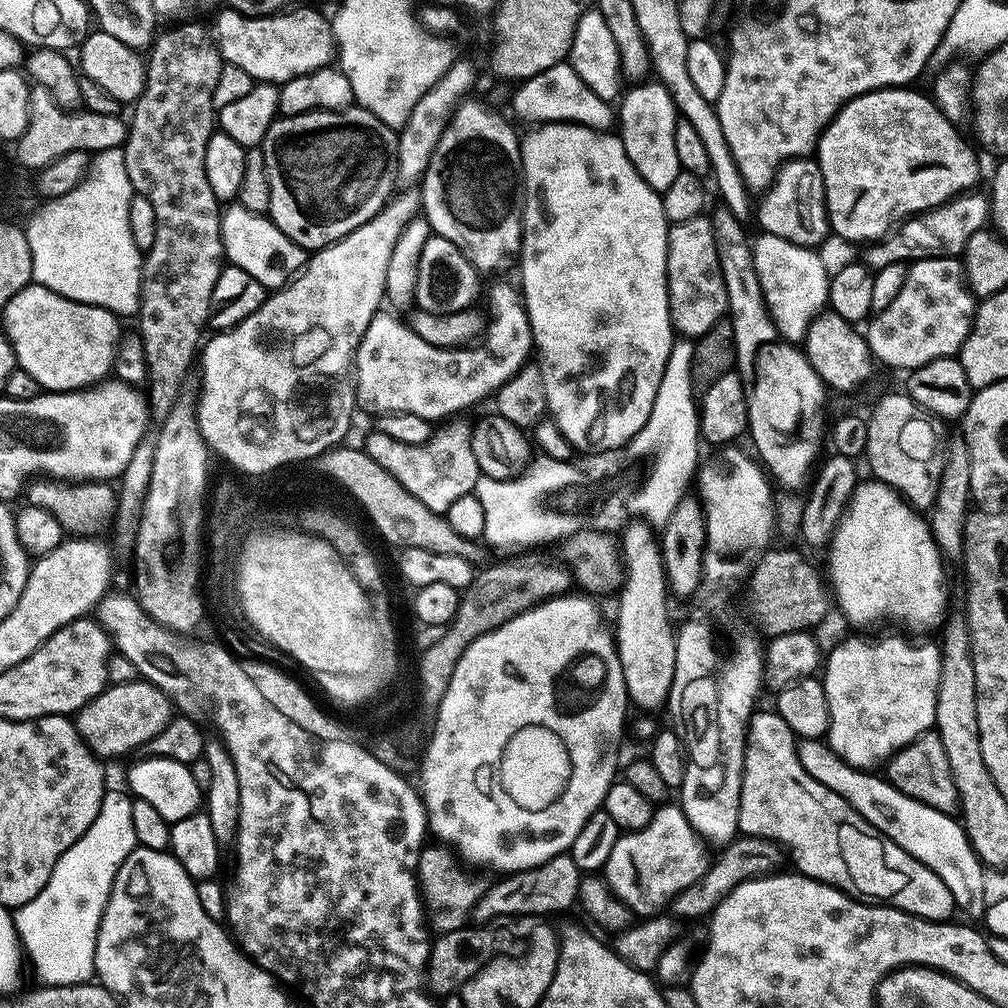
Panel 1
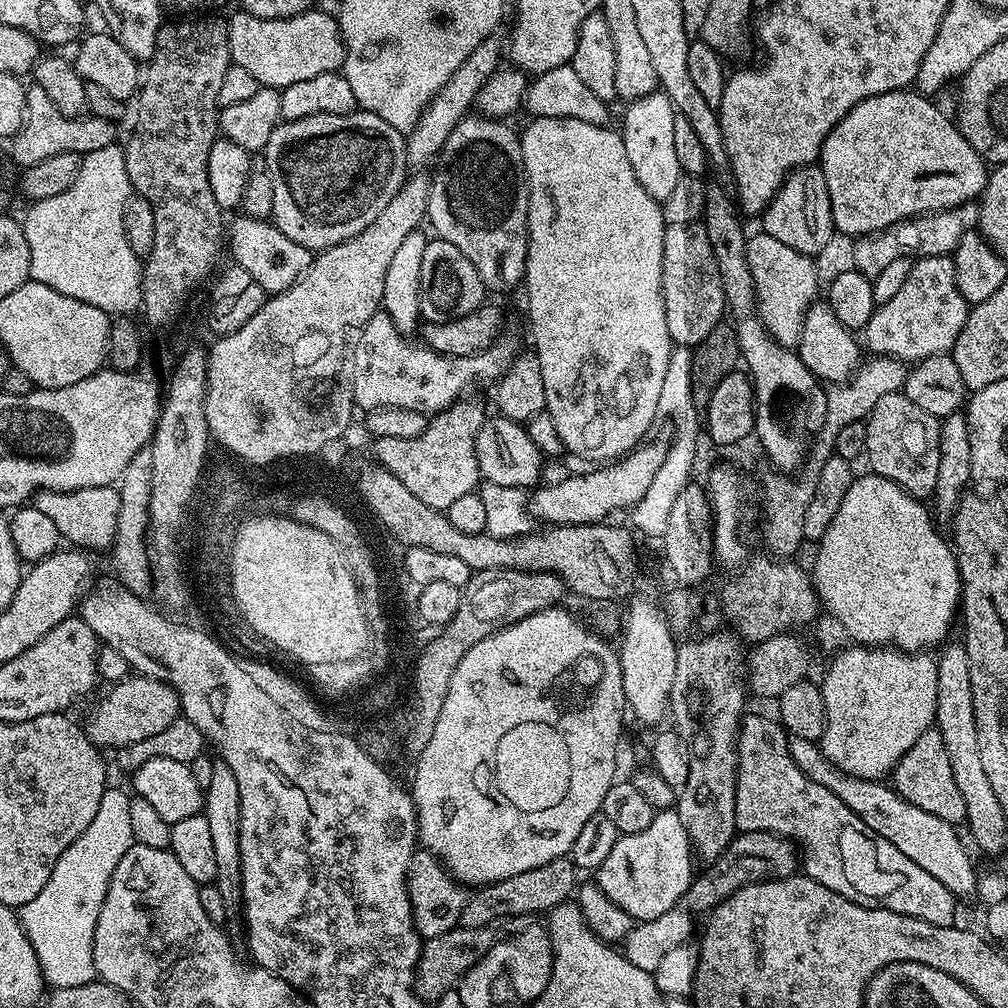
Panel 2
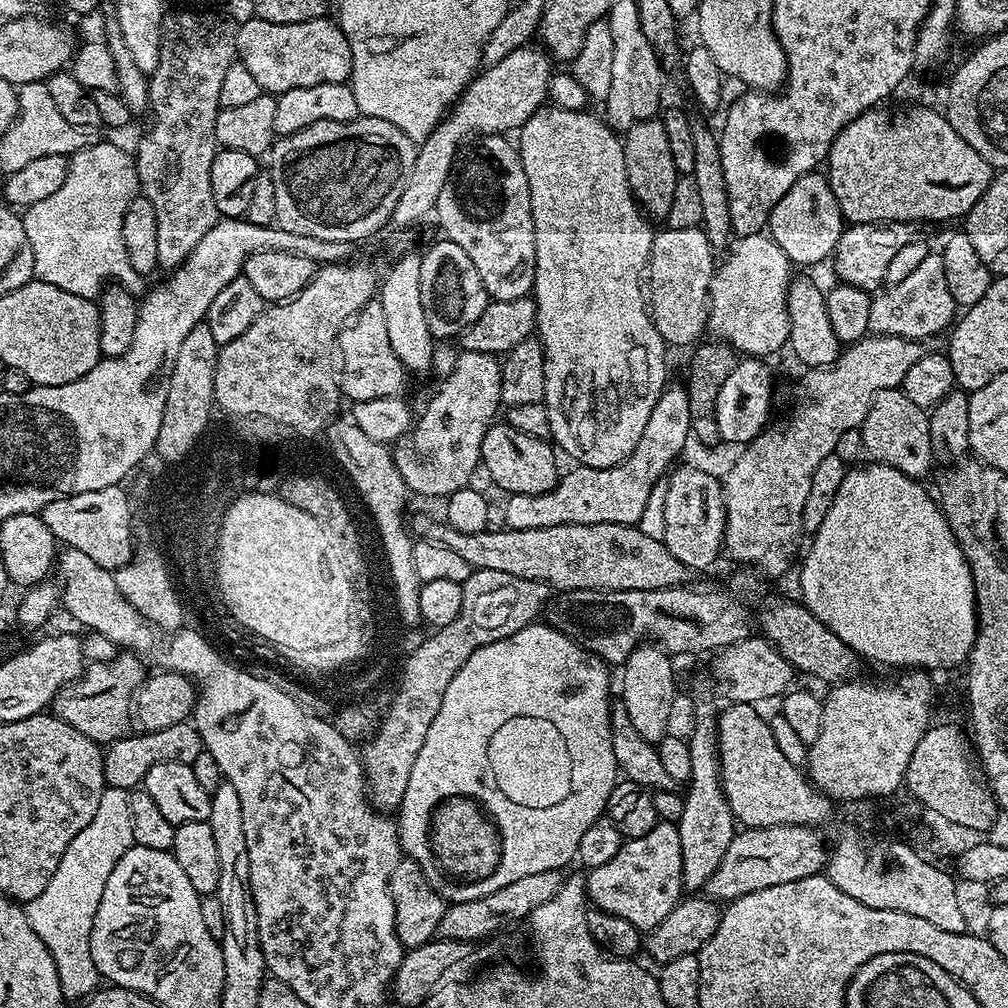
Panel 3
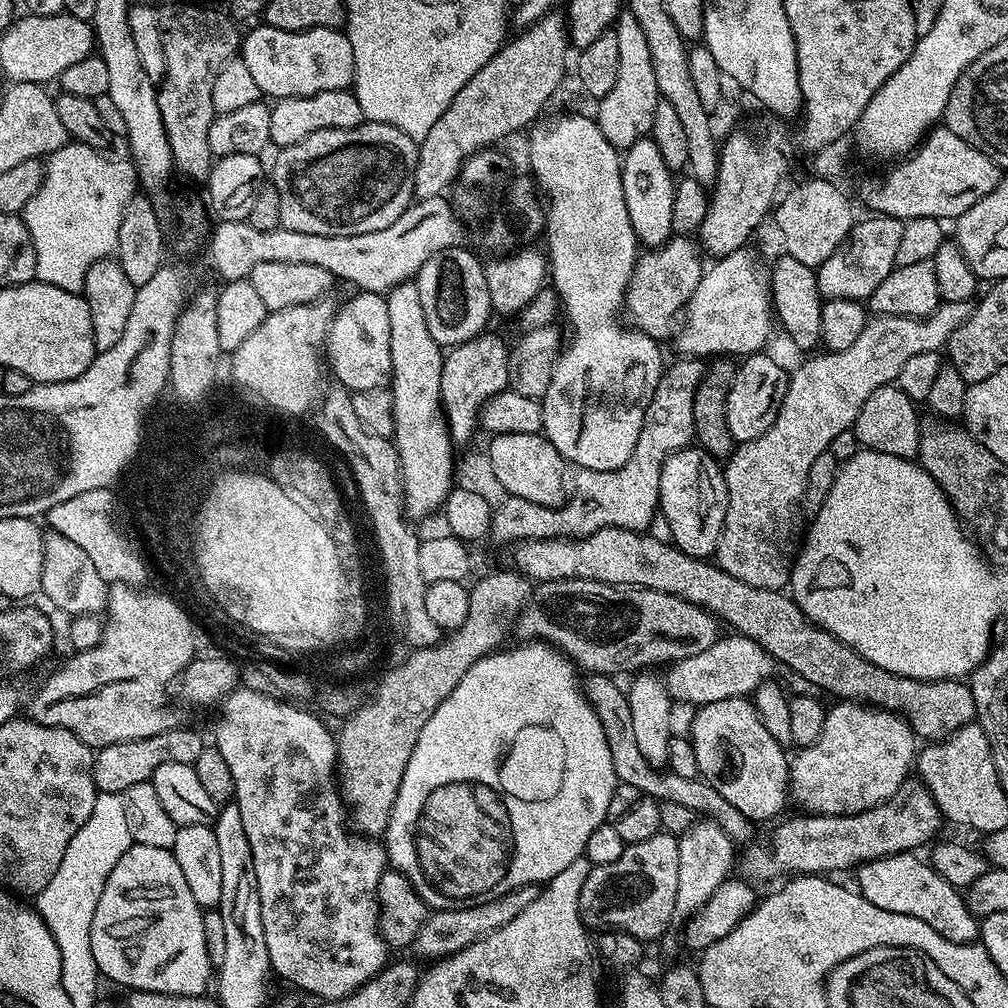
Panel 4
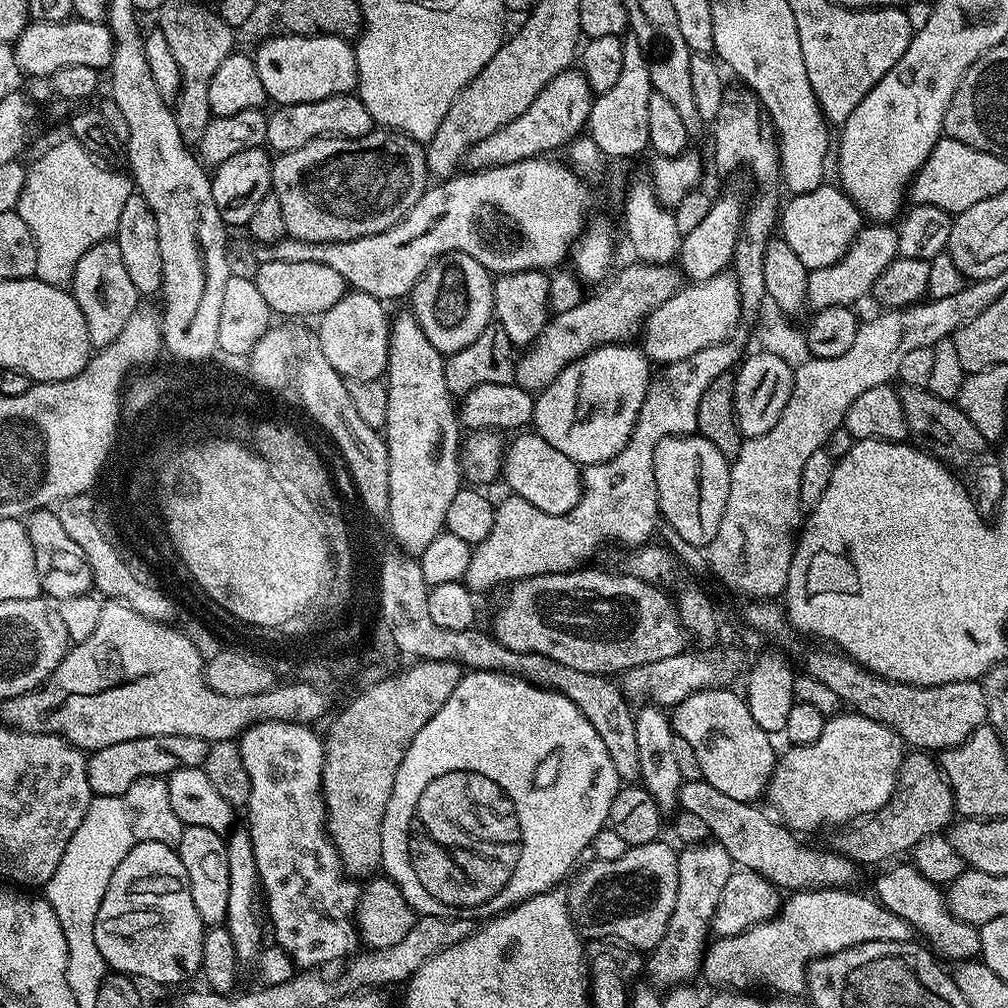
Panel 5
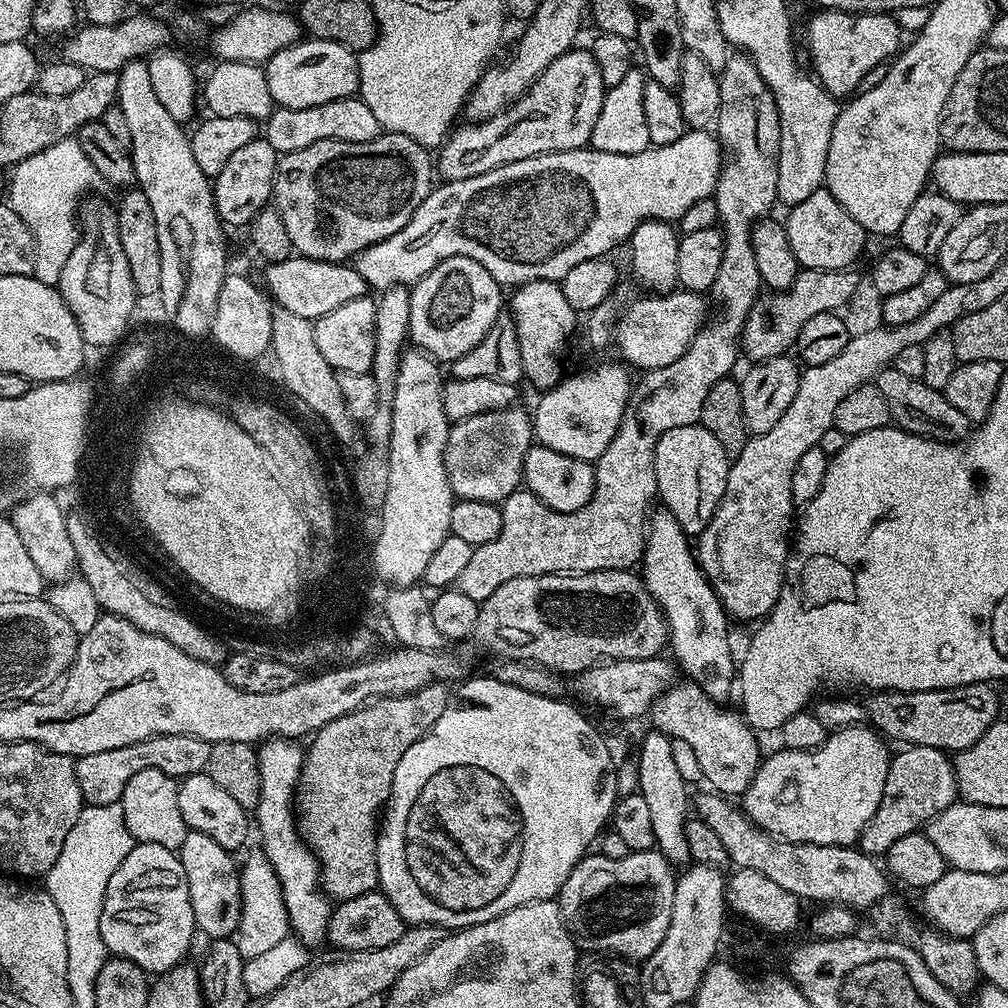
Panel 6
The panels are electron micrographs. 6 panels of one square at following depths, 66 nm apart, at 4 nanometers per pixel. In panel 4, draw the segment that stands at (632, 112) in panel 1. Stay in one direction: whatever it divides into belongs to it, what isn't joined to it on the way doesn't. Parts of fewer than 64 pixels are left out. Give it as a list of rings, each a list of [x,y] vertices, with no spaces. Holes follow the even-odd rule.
[[[645,138],[623,149],[620,173],[622,194],[626,198],[626,210],[630,214],[630,222],[634,226],[637,241],[645,249],[660,247],[673,235],[670,222],[676,189],[673,169],[666,166],[666,161],[662,158],[655,141]]]

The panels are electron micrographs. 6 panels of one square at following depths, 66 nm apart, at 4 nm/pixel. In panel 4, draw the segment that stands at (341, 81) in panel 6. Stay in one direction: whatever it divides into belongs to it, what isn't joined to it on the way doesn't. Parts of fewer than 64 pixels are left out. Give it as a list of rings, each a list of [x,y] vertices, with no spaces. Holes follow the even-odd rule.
[[[265,23],[249,28],[252,29],[243,33],[238,52],[265,97],[322,94],[322,90],[342,90],[353,83],[354,50],[343,31],[311,28],[305,32],[287,32]]]

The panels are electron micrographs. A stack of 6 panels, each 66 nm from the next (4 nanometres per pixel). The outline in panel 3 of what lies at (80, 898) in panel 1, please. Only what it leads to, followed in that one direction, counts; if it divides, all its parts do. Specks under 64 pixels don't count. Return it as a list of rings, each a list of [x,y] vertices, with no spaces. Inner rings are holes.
[[[105,787],[102,802],[98,802],[98,814],[90,818],[90,826],[86,826],[86,830],[82,830],[82,834],[78,834],[78,838],[74,838],[70,846],[66,846],[66,854],[62,854],[58,870],[54,870],[54,878],[46,882],[46,890],[42,890],[38,898],[27,901],[26,904],[30,926],[38,934],[38,938],[42,938],[46,950],[50,950],[64,998],[69,1002],[80,999],[83,1001],[91,996],[102,980],[100,972],[94,966],[94,958],[90,958],[90,930],[94,914],[98,910],[98,902],[102,902],[102,890],[106,886],[106,878],[110,878],[110,870],[114,870],[114,866],[118,866],[118,858],[122,858],[122,854],[133,847],[129,795],[129,789]]]

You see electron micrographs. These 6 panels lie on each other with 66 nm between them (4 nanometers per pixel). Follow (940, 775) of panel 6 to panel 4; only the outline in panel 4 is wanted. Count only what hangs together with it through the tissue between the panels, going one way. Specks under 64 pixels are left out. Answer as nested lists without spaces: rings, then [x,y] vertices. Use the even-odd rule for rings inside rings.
[[[918,778],[904,780],[890,799],[874,806],[869,812],[855,816],[796,815],[800,816],[781,819],[765,844],[749,843],[741,851],[745,851],[741,856],[739,853],[738,872],[743,879],[757,882],[772,880],[780,875],[783,877],[785,874],[814,876],[836,874],[832,872],[840,872],[843,868],[852,870],[861,862],[920,850],[916,848],[922,847],[924,843],[927,845],[942,825],[940,811],[930,790]]]

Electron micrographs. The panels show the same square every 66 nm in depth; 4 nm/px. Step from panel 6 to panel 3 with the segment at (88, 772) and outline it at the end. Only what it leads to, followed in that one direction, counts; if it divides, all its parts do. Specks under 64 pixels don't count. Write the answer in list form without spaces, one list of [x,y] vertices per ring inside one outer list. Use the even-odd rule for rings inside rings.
[[[192,722],[166,726],[166,730],[141,731],[139,735],[123,736],[112,741],[103,749],[104,783],[107,787],[139,789],[143,785],[148,771],[161,760],[192,765],[194,758],[198,758],[198,754],[204,752],[204,743],[198,734],[195,723]]]

